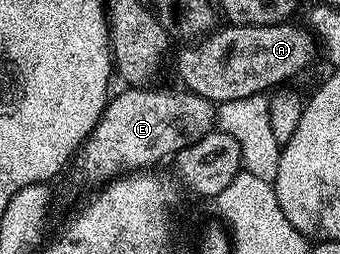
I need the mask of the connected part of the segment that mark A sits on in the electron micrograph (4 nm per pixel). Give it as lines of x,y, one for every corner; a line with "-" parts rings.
287,22
284,24
269,24
268,26
256,26
255,24
239,24
237,26
225,26
226,28
219,27
217,30
201,37
201,39
199,39
197,42
191,43
189,46
182,46
182,49
180,49
178,52
178,76
180,79
182,79
181,87
183,89
185,89
185,91
187,91
187,92
195,92
195,94
197,94
197,96
199,96
200,98
204,98
205,100
210,101
210,103
215,105
215,106
217,106
219,104
223,104
224,102
232,102
236,98
248,98
249,96
260,96
260,95
269,93
269,91
268,91
269,88
275,87
274,89
277,89
279,86
282,86
282,85
277,86
277,84
282,84
285,82
285,80
290,80
293,78
293,76
300,75
301,72
305,70
305,68
312,67
314,64
314,59
316,59
317,56
320,56
319,41
317,39
315,39
315,37
313,35
311,35
311,33
309,31
307,31
307,29
305,27
301,26
301,28
300,28
298,25
296,25
294,23
295,22

